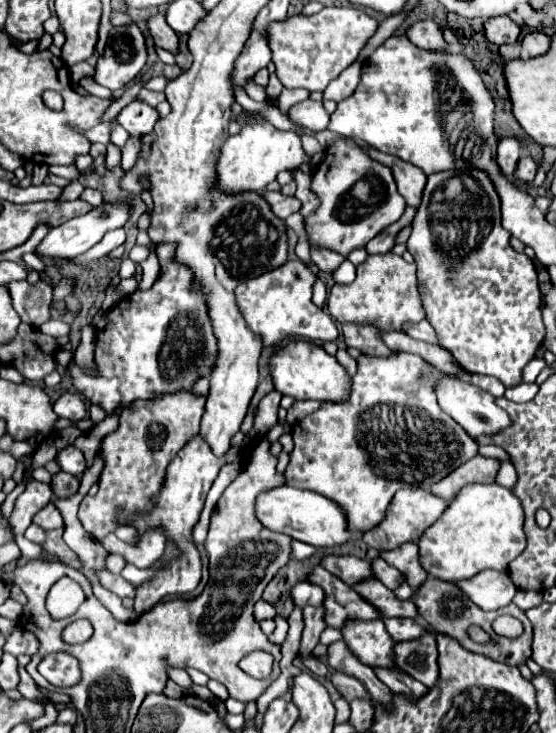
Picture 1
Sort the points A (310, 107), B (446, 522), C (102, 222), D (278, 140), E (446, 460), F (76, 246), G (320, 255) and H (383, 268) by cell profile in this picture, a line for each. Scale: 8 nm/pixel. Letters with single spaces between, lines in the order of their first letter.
A
B
C F
D
E
G
H

